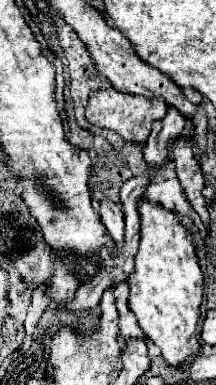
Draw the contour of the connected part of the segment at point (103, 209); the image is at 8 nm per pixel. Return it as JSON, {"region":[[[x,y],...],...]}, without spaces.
{"region":[[[102,200],[98,212],[100,212],[100,218],[102,218],[102,222],[106,224],[110,236],[114,238],[114,242],[116,242],[116,244],[124,242],[124,212],[122,212],[120,204]]]}

